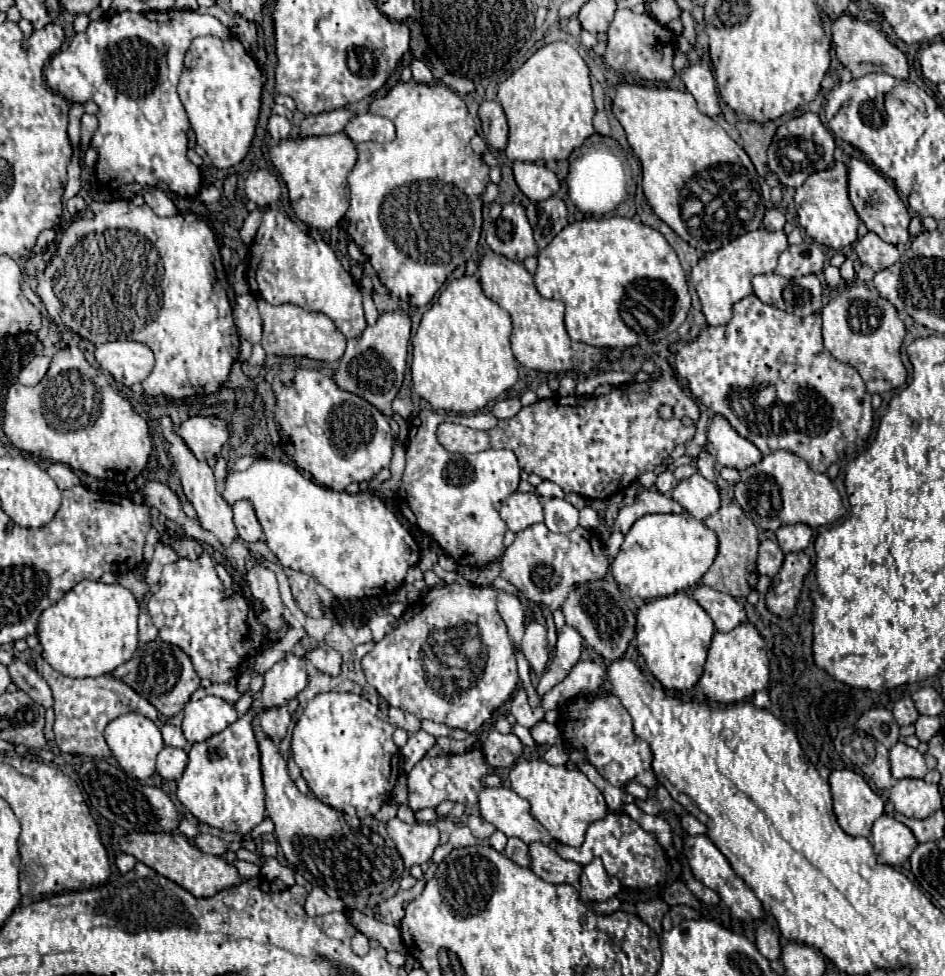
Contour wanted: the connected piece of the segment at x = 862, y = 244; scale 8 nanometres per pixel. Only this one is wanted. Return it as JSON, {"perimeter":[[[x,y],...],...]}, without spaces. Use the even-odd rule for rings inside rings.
{"perimeter":[[[867,233],[865,237],[861,237],[855,245],[855,253],[857,253],[859,261],[867,263],[873,271],[881,271],[881,269],[893,265],[895,261],[899,261],[897,247],[883,241],[875,233]]]}

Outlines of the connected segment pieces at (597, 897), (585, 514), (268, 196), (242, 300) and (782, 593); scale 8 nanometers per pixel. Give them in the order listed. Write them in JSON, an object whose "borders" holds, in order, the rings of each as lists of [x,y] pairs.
{"borders":[[[[595,857],[589,865],[585,865],[583,873],[587,877],[587,883],[583,883],[581,887],[581,897],[585,901],[607,901],[619,891],[619,881],[603,869],[599,857]]],[[[585,507],[585,509],[579,513],[579,525],[583,525],[585,529],[597,527],[597,521],[599,521],[599,517],[597,517],[597,513],[595,513],[591,507]]],[[[259,169],[245,179],[245,195],[257,205],[275,205],[281,195],[281,185],[271,171]]],[[[245,293],[237,297],[233,317],[239,329],[239,335],[243,339],[251,341],[253,345],[261,341],[261,315],[257,307],[257,297],[253,293]]],[[[787,553],[781,569],[771,579],[771,591],[767,591],[767,607],[787,619],[795,613],[795,603],[803,585],[803,577],[809,571],[809,557],[805,553]]]]}

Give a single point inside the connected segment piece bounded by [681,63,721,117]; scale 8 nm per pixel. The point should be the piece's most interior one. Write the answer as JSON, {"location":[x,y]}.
{"location":[699,81]}

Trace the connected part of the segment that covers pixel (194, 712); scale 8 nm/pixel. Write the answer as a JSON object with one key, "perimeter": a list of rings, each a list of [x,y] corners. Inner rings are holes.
{"perimeter":[[[213,695],[189,701],[183,713],[183,733],[189,743],[205,741],[237,721],[237,711],[227,701]]]}

